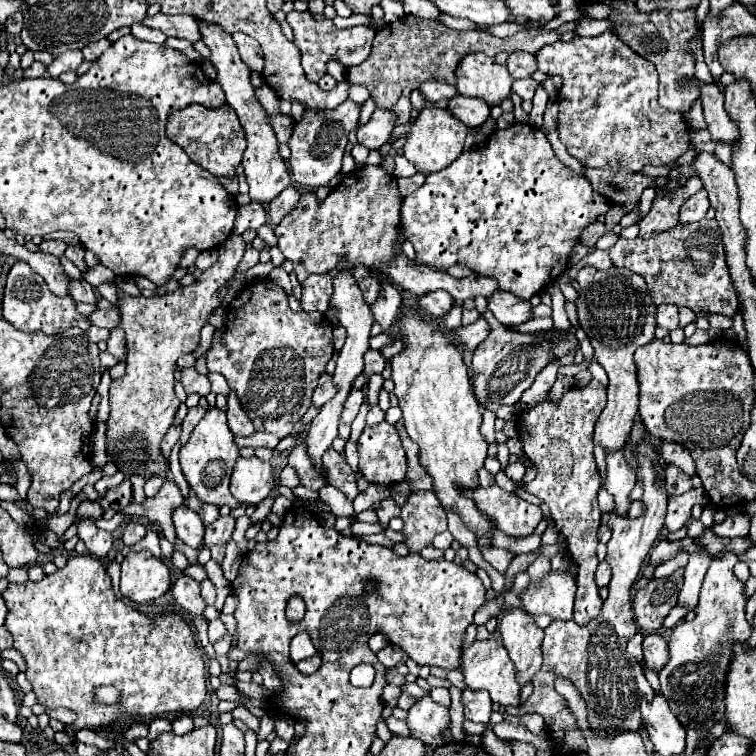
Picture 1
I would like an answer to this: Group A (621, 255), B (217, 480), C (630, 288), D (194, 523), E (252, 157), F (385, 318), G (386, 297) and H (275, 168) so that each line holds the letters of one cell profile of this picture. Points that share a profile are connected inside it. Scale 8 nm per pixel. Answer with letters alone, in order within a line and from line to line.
A
B
C
D
E H
F G

